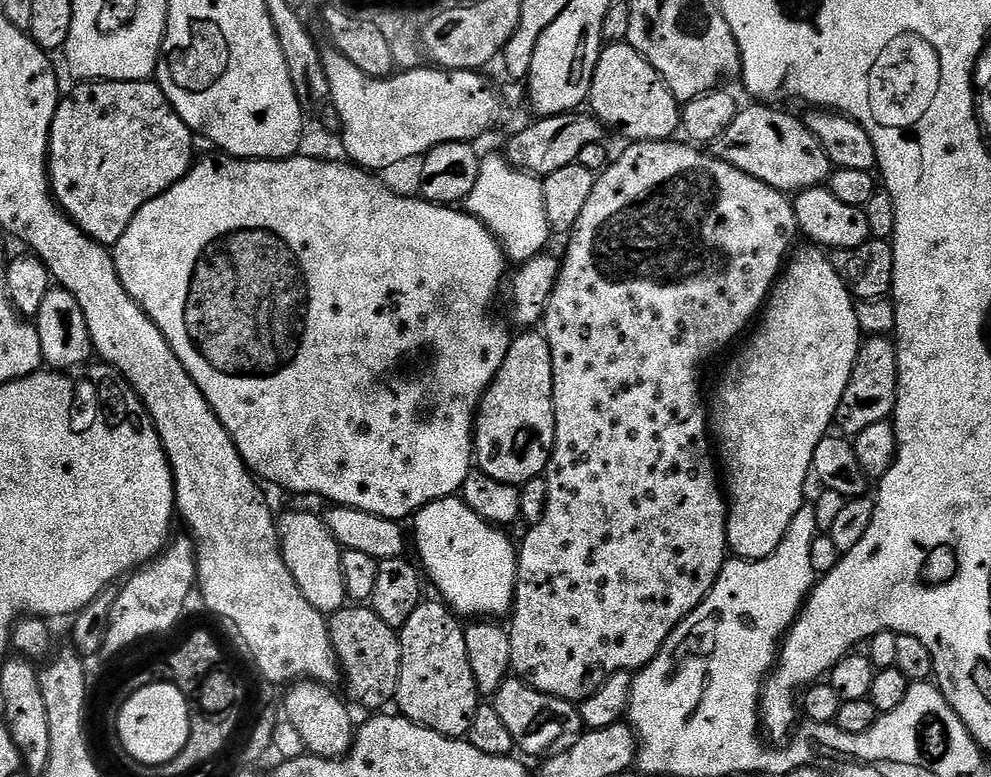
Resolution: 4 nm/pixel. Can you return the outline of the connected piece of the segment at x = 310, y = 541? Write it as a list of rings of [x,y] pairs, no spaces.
[[[288,512],[278,520],[280,553],[294,578],[298,590],[319,612],[331,614],[345,607],[348,584],[344,581],[344,564],[340,561],[342,549],[330,534],[327,523],[312,512]]]

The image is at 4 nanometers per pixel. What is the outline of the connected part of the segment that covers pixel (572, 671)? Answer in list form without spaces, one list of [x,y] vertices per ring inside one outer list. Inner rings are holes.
[[[642,140],[629,143],[627,145],[628,149],[626,149],[617,160],[615,157],[615,159],[597,175],[594,194],[590,194],[590,199],[586,201],[586,206],[583,207],[582,214],[578,214],[578,222],[573,226],[570,235],[567,237],[567,240],[569,239],[568,249],[565,250],[564,256],[562,255],[562,259],[560,260],[560,273],[556,279],[556,285],[550,294],[548,305],[544,307],[542,331],[550,346],[550,358],[552,359],[552,369],[554,370],[554,422],[556,423],[556,441],[554,442],[554,450],[552,451],[552,457],[548,463],[548,471],[546,473],[548,482],[546,514],[542,514],[540,521],[527,529],[528,533],[525,534],[524,541],[519,541],[518,544],[518,555],[516,558],[516,597],[512,603],[510,613],[510,621],[512,620],[512,624],[510,623],[510,627],[508,628],[508,637],[510,638],[510,646],[512,647],[512,672],[515,673],[519,679],[527,682],[534,690],[573,702],[579,702],[587,698],[590,694],[594,694],[594,690],[598,690],[598,686],[602,686],[606,674],[613,672],[635,673],[637,670],[645,668],[658,654],[658,650],[662,650],[666,638],[670,638],[670,634],[678,626],[678,622],[685,620],[685,618],[703,602],[706,598],[706,594],[712,589],[714,582],[718,578],[718,574],[722,570],[724,561],[730,552],[727,540],[728,505],[726,503],[725,493],[722,491],[722,480],[718,475],[718,464],[714,459],[714,444],[710,439],[710,416],[706,411],[706,400],[700,397],[700,371],[703,370],[704,363],[706,363],[707,360],[712,360],[719,352],[726,351],[740,335],[743,337],[745,335],[744,327],[746,327],[748,323],[751,325],[753,321],[761,315],[762,309],[768,299],[768,294],[772,291],[773,284],[776,283],[782,269],[785,267],[786,261],[789,259],[790,249],[793,247],[792,239],[798,236],[796,215],[792,209],[792,200],[789,199],[785,193],[766,186],[766,182],[758,182],[758,178],[750,178],[750,174],[746,174],[742,170],[730,166],[725,160],[720,159],[720,157],[715,154],[709,154],[709,156],[707,156],[707,154],[704,153],[707,151],[701,150],[699,147],[693,146],[688,142],[683,142],[684,144],[676,143],[677,142],[673,142],[672,140]]]

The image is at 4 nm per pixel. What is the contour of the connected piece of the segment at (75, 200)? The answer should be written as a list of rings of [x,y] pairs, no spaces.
[[[151,79],[94,80],[75,86],[54,114],[48,183],[60,209],[86,235],[105,246],[115,246],[146,202],[192,171],[194,133]]]

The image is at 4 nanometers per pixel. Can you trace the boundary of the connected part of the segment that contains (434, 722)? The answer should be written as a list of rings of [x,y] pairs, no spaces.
[[[425,599],[410,614],[406,626],[398,629],[402,666],[394,704],[407,720],[458,740],[467,737],[482,697],[470,670],[470,658],[466,658],[465,625],[447,604],[436,600]]]

